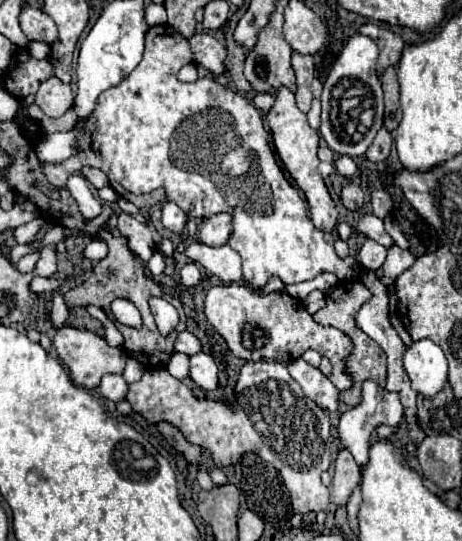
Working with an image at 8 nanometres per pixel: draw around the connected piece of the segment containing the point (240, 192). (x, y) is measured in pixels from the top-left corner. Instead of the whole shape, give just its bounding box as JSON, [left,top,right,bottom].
[44,24,360,286]

